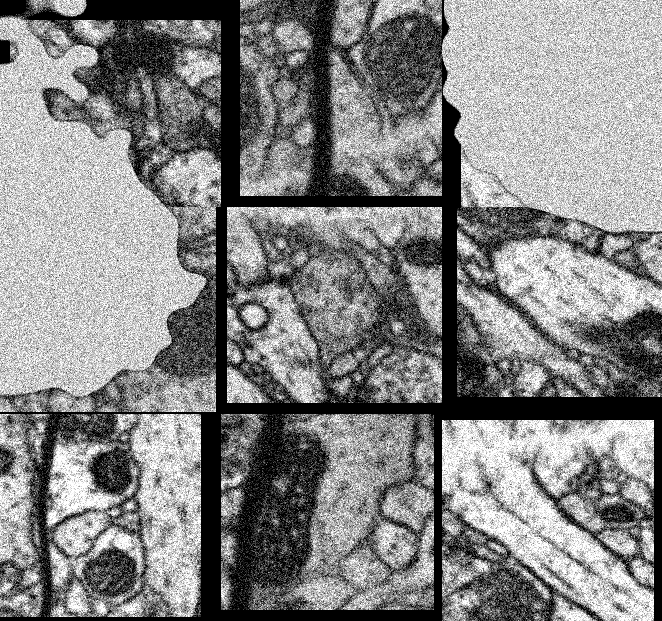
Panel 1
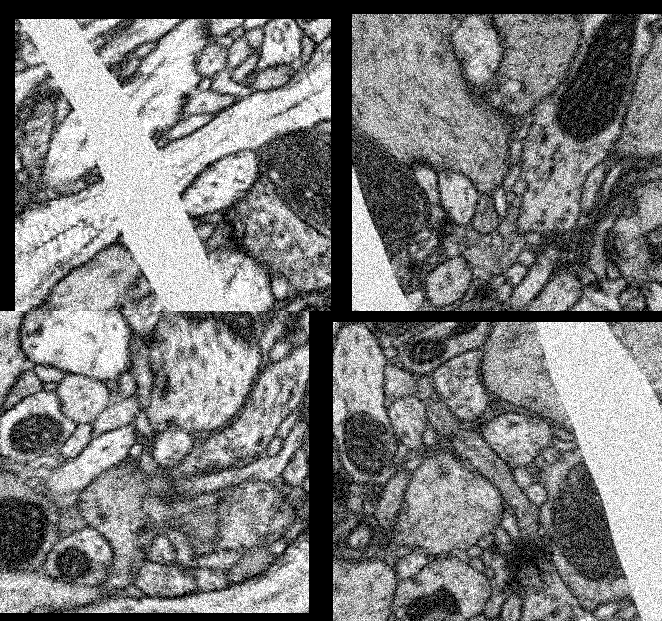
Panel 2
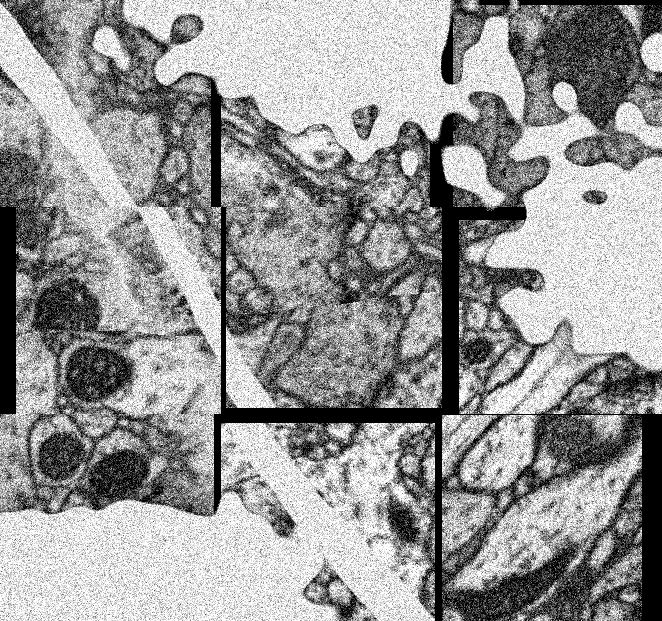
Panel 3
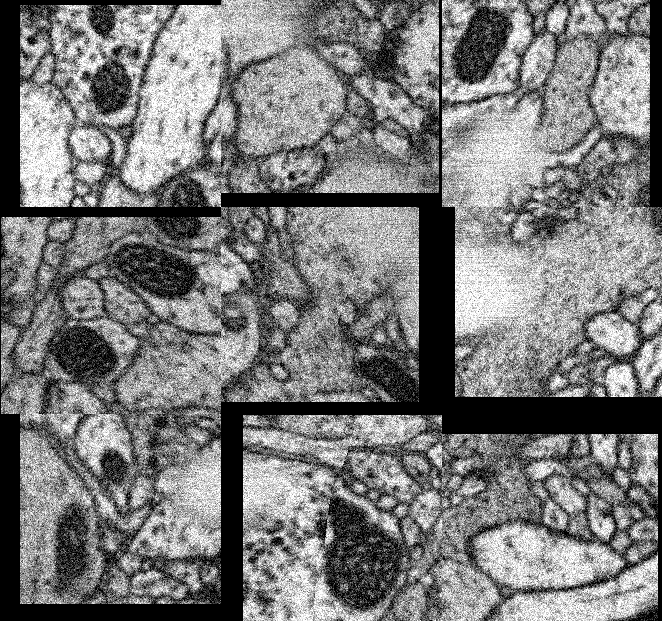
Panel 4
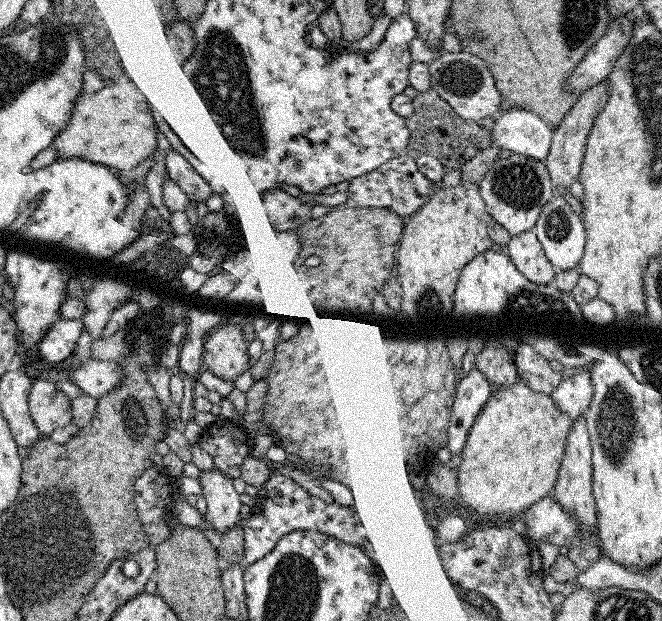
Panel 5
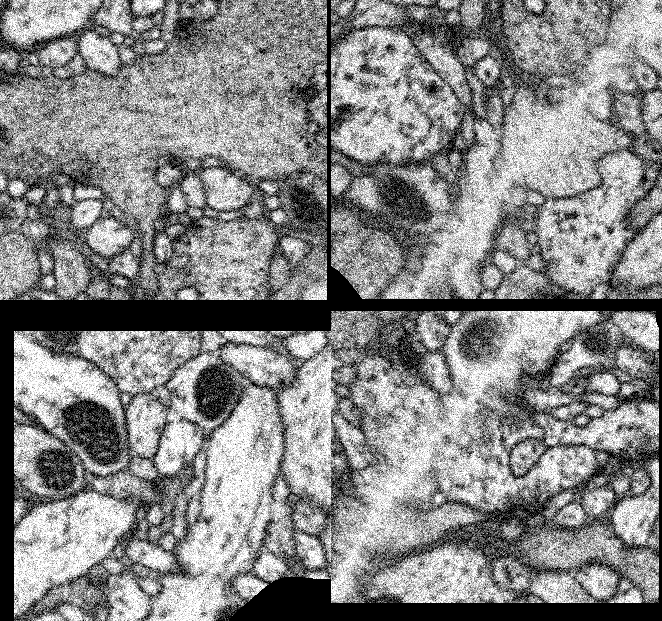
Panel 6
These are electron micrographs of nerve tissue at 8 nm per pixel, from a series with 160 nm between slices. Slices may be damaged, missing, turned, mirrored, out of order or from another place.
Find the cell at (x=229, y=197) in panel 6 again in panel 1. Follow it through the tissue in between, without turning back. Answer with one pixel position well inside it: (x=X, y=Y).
(x=71, y=403)

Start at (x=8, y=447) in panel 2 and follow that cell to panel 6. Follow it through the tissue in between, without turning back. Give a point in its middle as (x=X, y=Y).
(x=179, y=442)

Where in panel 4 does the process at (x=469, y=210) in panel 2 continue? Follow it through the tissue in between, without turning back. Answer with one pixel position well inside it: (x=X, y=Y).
(x=450, y=127)

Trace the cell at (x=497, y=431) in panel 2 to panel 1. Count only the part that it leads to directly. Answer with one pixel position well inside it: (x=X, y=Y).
(x=291, y=35)

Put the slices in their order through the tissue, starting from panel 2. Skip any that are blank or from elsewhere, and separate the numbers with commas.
2, 1, 3, 5, 4, 6

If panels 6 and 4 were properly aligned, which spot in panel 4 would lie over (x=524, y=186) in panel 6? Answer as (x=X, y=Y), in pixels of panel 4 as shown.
(x=302, y=42)

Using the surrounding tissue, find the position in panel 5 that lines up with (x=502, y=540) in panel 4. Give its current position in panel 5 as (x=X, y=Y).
(x=92, y=242)

